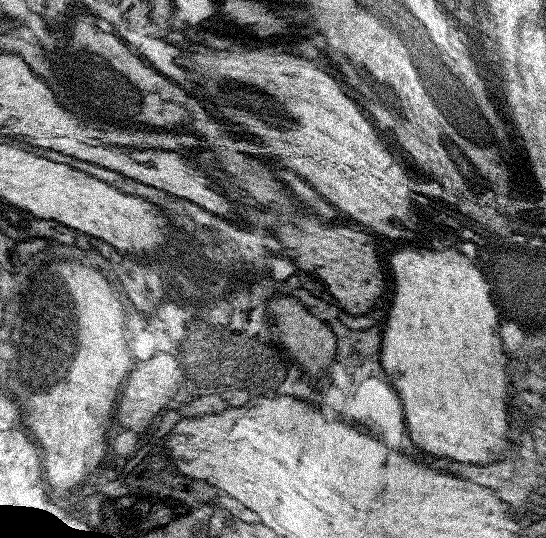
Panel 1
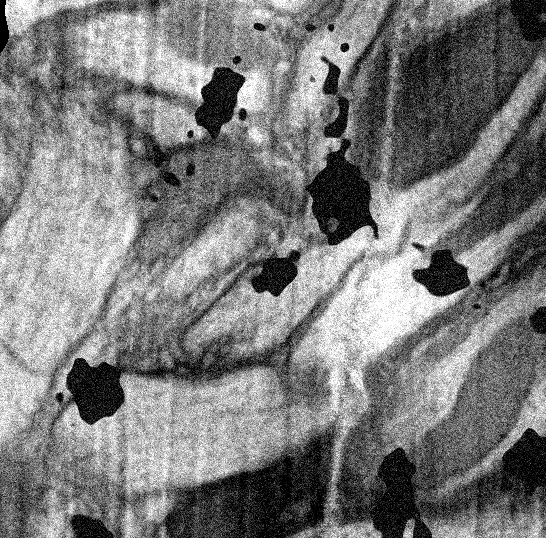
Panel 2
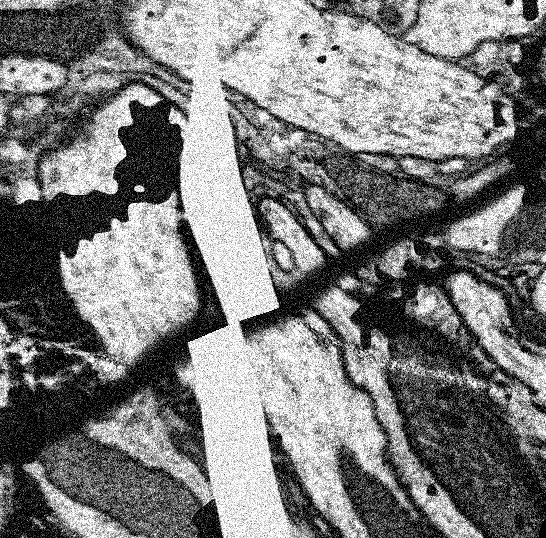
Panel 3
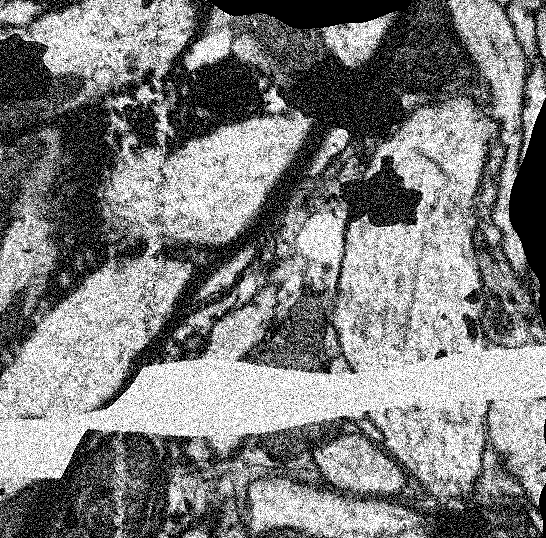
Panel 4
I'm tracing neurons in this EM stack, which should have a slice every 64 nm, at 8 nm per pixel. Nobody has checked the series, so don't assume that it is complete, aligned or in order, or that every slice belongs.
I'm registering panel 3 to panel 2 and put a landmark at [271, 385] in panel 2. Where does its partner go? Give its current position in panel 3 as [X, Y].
[170, 300]

